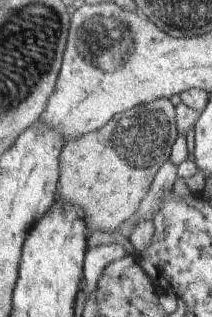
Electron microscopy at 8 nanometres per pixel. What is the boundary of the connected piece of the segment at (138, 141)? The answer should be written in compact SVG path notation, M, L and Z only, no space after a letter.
M159 98L155 102L134 107L125 114L117 114L103 129L65 143L60 155L61 173L57 201L76 204L84 209L88 235L96 229L106 232L121 229L140 208L163 164L171 159L171 147L175 147L178 133L176 106L169 98Z

